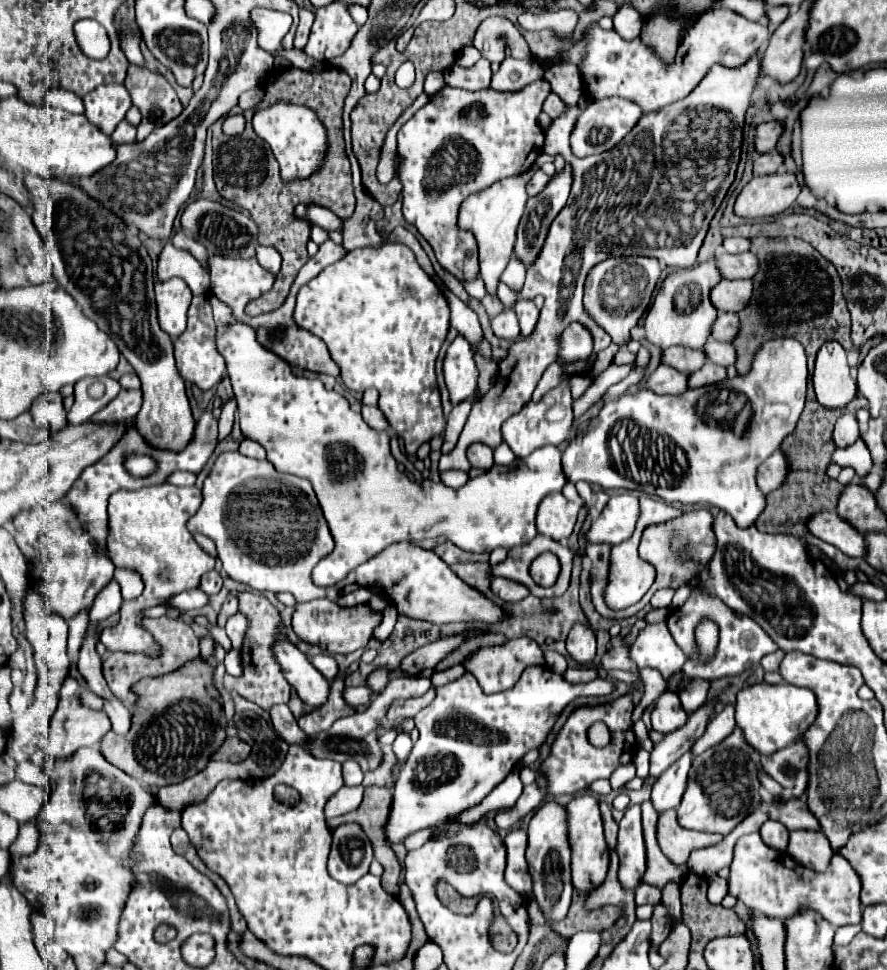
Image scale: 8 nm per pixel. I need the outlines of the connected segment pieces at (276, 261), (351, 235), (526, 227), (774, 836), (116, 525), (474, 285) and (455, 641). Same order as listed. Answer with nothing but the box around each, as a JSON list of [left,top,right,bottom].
[[257,246,281,274],[341,196,385,250],[515,164,571,264],[761,820,787,850],[101,484,215,656],[463,278,487,300],[401,634,467,674]]

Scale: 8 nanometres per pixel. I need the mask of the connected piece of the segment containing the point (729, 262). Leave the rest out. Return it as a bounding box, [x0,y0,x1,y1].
[715,252,759,278]

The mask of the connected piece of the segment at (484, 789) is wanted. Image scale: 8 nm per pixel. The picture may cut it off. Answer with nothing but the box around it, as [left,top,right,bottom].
[383,666,613,842]

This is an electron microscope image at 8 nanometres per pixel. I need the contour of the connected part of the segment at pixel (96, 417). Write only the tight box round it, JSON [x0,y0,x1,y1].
[91,390,141,422]

